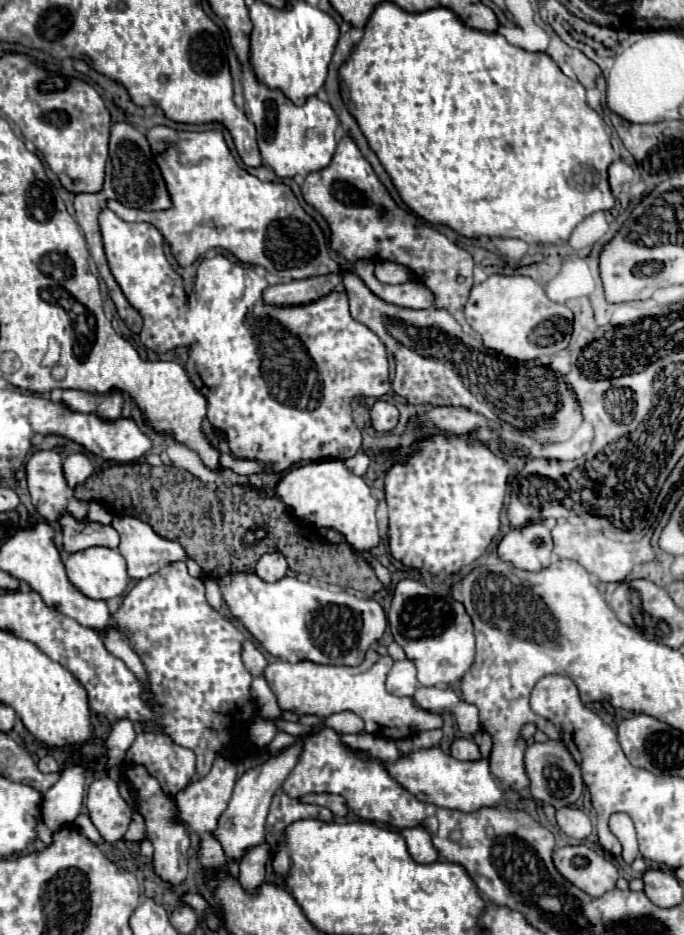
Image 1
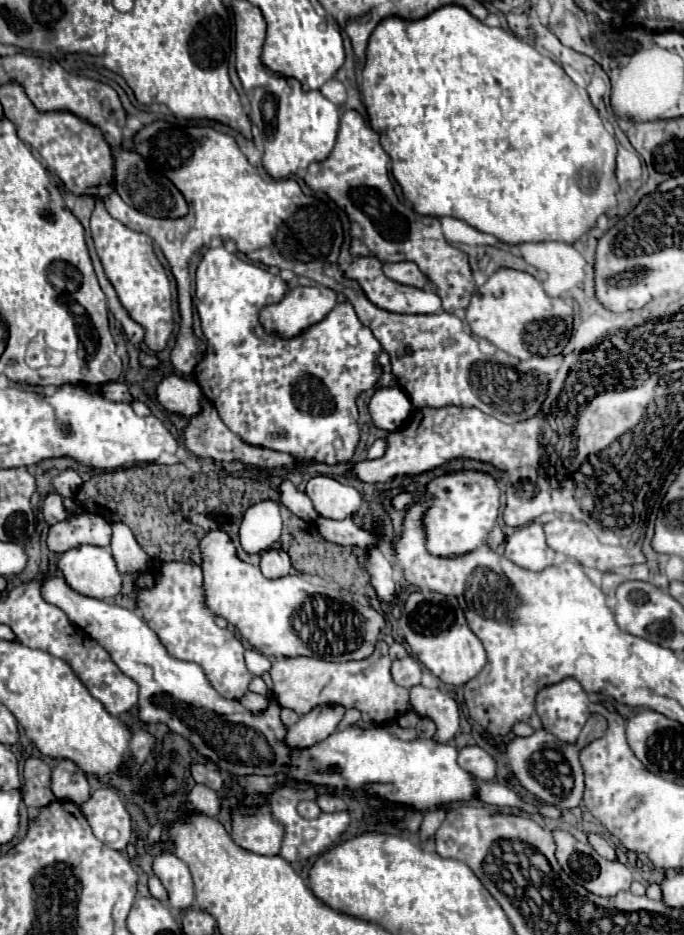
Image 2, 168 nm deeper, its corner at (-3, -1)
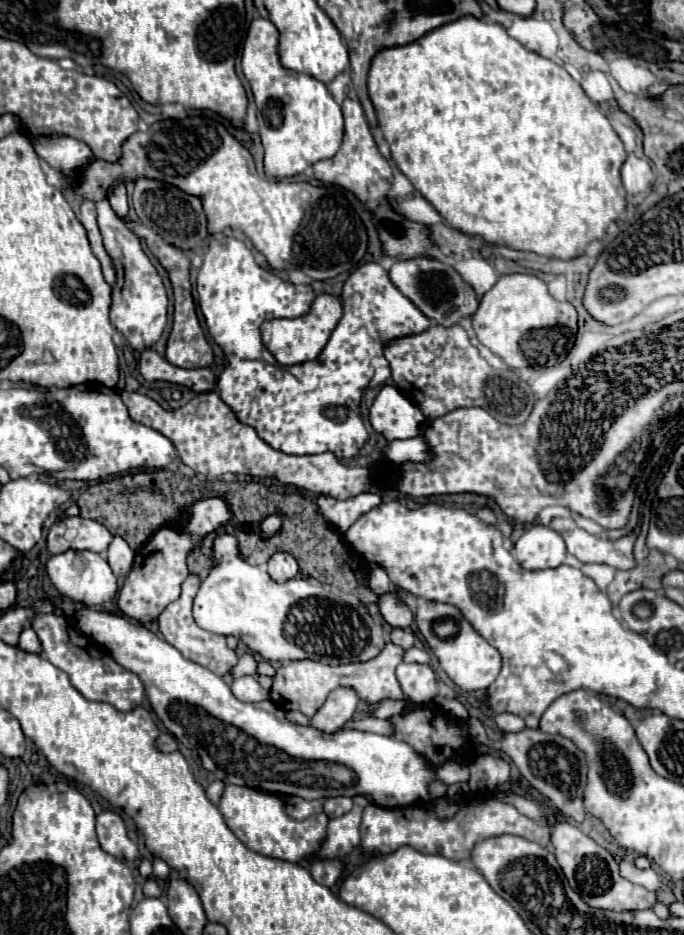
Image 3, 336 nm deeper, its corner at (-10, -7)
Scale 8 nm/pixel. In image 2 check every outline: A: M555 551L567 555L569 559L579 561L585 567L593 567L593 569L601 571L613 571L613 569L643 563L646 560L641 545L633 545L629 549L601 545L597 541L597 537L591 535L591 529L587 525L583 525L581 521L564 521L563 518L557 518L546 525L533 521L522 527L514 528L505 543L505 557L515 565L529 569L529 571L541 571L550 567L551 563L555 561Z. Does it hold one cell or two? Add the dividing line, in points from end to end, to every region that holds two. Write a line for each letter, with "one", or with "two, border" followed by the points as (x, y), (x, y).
A: two, border (544, 525), (543, 531), (546, 543), (554, 551)

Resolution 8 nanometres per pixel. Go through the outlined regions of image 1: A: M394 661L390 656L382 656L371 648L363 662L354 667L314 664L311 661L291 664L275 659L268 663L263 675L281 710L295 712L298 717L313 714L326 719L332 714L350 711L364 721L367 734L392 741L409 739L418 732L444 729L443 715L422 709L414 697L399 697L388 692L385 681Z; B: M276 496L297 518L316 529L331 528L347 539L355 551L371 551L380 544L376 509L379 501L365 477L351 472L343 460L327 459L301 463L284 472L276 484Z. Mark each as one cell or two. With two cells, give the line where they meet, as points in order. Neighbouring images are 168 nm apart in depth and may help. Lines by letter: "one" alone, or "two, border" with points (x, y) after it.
A: one
B: one

